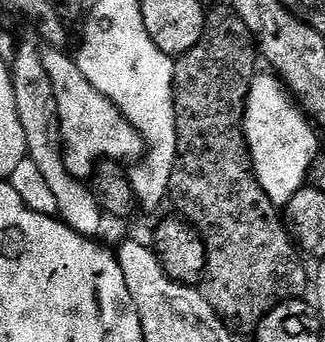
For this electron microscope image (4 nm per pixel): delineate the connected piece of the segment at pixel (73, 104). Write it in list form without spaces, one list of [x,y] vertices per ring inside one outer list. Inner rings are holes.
[[[59,47],[48,48],[43,53],[43,62],[57,99],[59,139],[63,142],[63,162],[69,175],[86,182],[99,161],[131,163],[142,158],[145,152],[143,137],[131,126],[129,119],[125,119],[121,110],[101,95],[85,75],[81,75],[78,60],[71,58],[70,61],[63,52]]]

